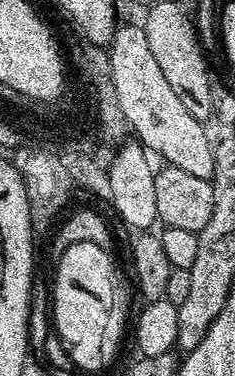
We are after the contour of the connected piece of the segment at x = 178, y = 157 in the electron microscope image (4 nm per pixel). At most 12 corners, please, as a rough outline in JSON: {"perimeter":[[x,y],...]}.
{"perimeter":[[141,25],[108,47],[133,137],[213,179],[214,142],[156,65]]}

